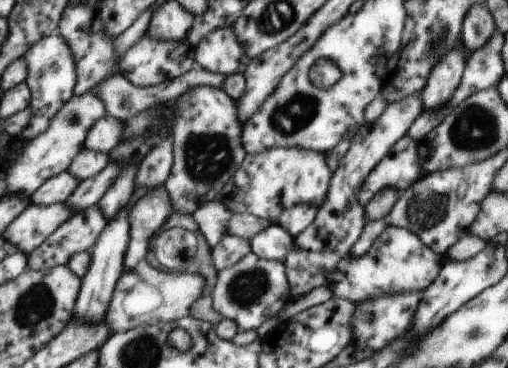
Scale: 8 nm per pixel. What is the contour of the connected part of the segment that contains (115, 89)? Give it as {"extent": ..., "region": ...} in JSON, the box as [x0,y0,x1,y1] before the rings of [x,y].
{"extent":[92,64,228,122],"region":[[[196,64],[195,67],[187,71],[184,75],[174,78],[173,80],[168,80],[166,83],[162,82],[161,84],[150,86],[149,88],[136,87],[118,73],[115,76],[110,75],[110,77],[106,77],[102,83],[98,83],[92,90],[103,99],[107,111],[106,115],[118,118],[124,122],[159,104],[168,104],[174,100],[178,100],[180,96],[186,95],[193,88],[200,86],[222,88],[227,77],[228,76],[224,74],[206,71],[202,66]]]}

